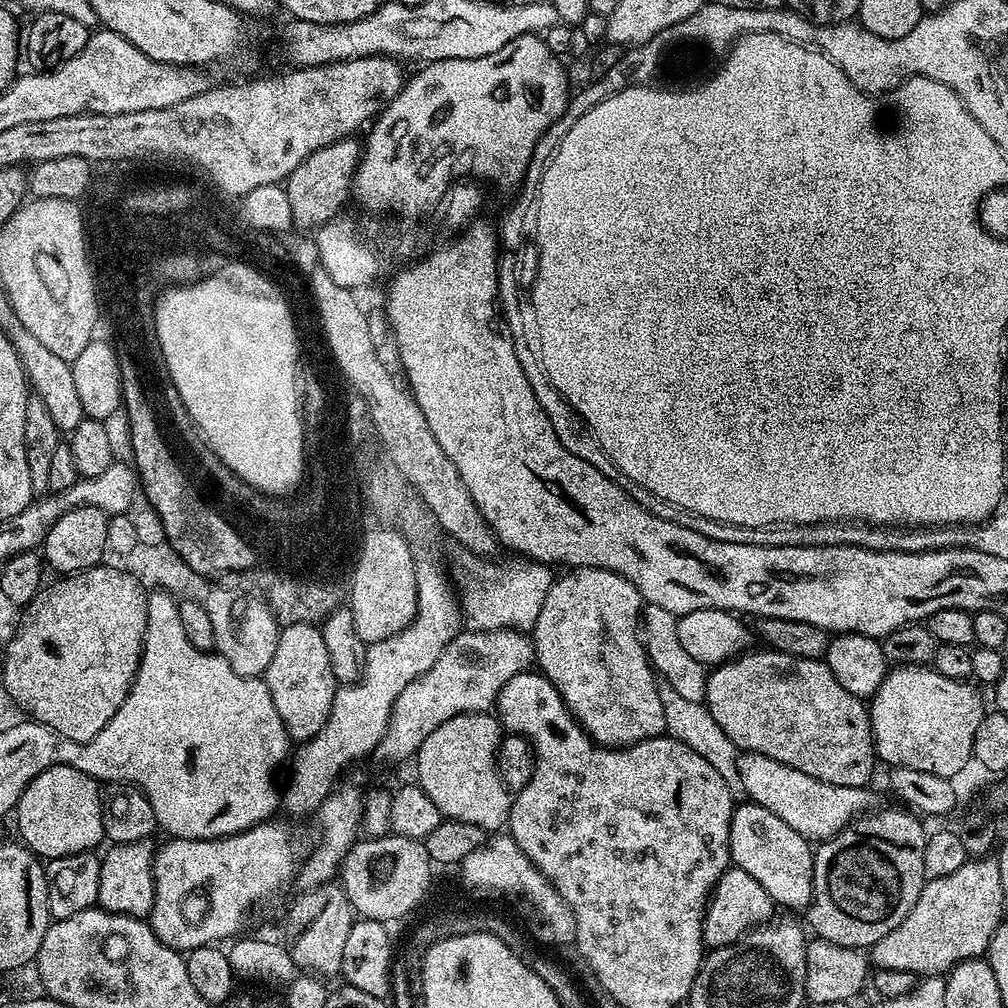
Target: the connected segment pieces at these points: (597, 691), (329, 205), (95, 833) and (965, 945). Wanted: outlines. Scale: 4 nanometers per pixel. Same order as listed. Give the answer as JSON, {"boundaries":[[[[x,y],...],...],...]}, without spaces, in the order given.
{"boundaries":[[[[573,568],[565,571],[565,576],[553,579],[546,594],[546,600],[542,604],[541,612],[538,614],[537,622],[530,629],[530,639],[532,647],[536,649],[535,663],[539,671],[554,685],[562,694],[568,709],[572,711],[572,716],[580,723],[580,727],[592,737],[598,744],[603,744],[605,748],[628,748],[632,744],[637,744],[643,740],[653,740],[655,736],[665,735],[666,718],[663,717],[663,704],[658,696],[658,676],[654,671],[652,662],[648,658],[648,653],[644,651],[642,643],[642,601],[636,587],[626,578],[614,574],[610,570],[601,568]]],[[[356,138],[336,140],[330,146],[310,154],[310,158],[302,161],[288,175],[286,191],[297,229],[315,230],[341,215],[340,207],[350,198],[350,185],[356,174],[356,165],[360,162],[361,148],[361,141],[356,141]]],[[[65,764],[47,768],[26,786],[14,809],[16,828],[24,847],[41,858],[69,856],[95,849],[104,834],[101,785],[92,776]]],[[[969,859],[954,874],[925,883],[910,914],[886,938],[872,945],[871,963],[877,969],[912,971],[920,978],[947,973],[964,960],[987,953],[988,943],[1005,919],[1004,904],[1002,874],[998,872],[996,859]]]]}

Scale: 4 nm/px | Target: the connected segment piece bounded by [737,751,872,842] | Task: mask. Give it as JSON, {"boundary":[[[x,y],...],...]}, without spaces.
{"boundary":[[[741,751],[737,758],[737,768],[747,799],[770,810],[770,814],[778,814],[778,818],[782,818],[790,830],[798,830],[798,834],[802,834],[809,842],[823,842],[831,836],[837,836],[857,816],[869,811],[871,805],[868,804],[872,800],[868,788],[834,786],[830,782],[810,778],[810,774],[794,770],[794,766],[766,758],[766,754]]]}

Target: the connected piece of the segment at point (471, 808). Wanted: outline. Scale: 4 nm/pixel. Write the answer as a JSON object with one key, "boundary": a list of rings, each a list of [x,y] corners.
{"boundary":[[[467,712],[450,718],[422,742],[416,751],[416,776],[419,786],[430,794],[441,817],[470,822],[496,834],[508,823],[513,797],[505,788],[496,769],[496,751],[500,748],[502,729],[500,721],[488,712]]]}

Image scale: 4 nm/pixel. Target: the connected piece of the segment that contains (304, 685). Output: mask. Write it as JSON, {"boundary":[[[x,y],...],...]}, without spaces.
{"boundary":[[[315,623],[281,627],[278,650],[274,650],[274,658],[270,658],[270,666],[262,679],[270,690],[270,698],[274,698],[274,707],[278,710],[278,718],[282,718],[289,741],[303,742],[314,738],[314,734],[326,726],[338,681],[330,666],[326,642]]]}

